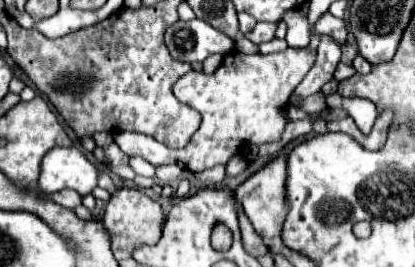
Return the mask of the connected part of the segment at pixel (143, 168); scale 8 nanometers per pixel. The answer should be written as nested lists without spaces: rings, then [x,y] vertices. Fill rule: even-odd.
[[[140,156],[130,158],[130,168],[132,168],[138,176],[154,176],[154,170],[156,170],[150,162],[146,162],[146,160],[140,158]]]

